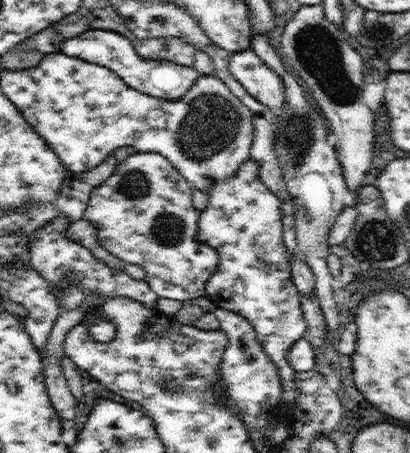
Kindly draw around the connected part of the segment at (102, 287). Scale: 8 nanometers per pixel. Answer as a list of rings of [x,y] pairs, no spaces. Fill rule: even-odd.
[[[65,216],[52,219],[46,226],[40,227],[31,237],[30,256],[31,265],[43,279],[51,282],[56,287],[62,287],[64,277],[68,273],[74,273],[74,282],[64,291],[60,301],[60,309],[63,312],[78,309],[84,301],[90,299],[90,295],[98,293],[102,297],[101,303],[89,308],[85,317],[96,317],[101,304],[109,303],[109,297],[129,297],[140,301],[145,307],[156,307],[160,297],[150,288],[150,285],[143,280],[133,279],[125,270],[114,270],[109,268],[103,261],[97,259],[87,247],[79,242],[65,237],[65,230],[72,221]]]

